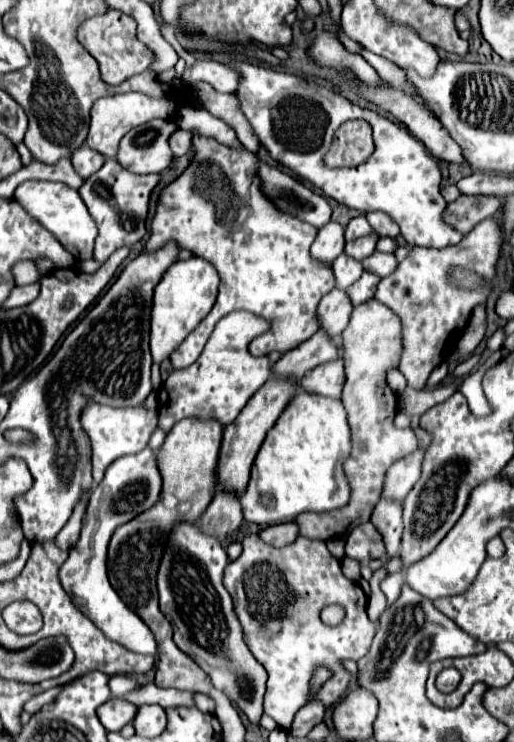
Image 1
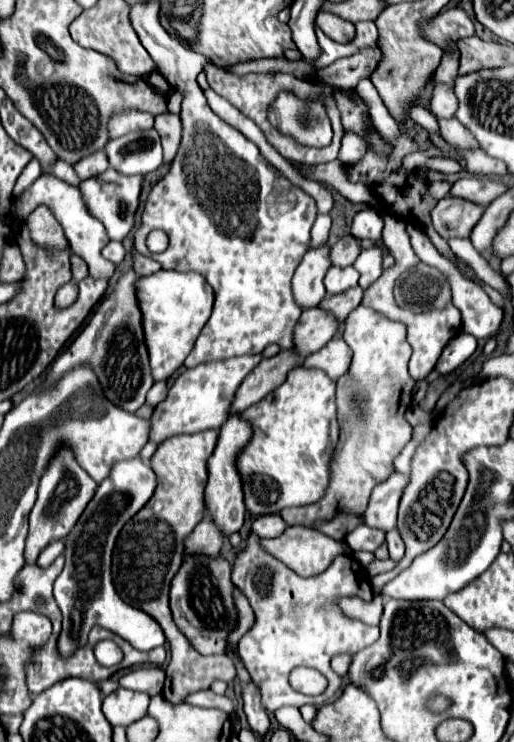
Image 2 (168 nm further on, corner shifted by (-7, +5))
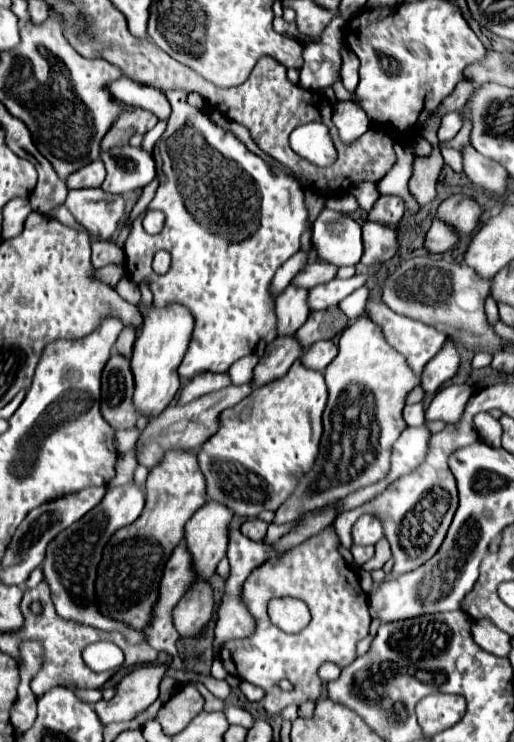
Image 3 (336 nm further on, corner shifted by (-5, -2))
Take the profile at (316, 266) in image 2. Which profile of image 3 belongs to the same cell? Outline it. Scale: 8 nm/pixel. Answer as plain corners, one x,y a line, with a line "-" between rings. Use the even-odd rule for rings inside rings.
289,285
277,299
275,299
275,313
277,313
277,337
281,335
295,335
295,331
305,323
309,315
309,307
305,307
307,291
301,291

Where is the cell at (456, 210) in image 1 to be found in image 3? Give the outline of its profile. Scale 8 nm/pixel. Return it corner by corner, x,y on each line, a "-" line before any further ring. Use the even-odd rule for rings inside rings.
435,219
433,225
431,225
431,229
429,229
427,235
425,235
423,247
425,247
429,253
445,253
445,251
449,251
455,243
457,243
457,233
451,231
449,225
445,225
445,223
441,223
439,219

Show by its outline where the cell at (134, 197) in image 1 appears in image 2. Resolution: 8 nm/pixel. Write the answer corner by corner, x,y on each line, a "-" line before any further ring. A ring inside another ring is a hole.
107,168
107,172
83,180
79,184
81,192
83,192
83,200
89,208
89,212
103,222
107,234
111,240
123,242
123,238
131,232
131,228
135,226
135,212
139,208
139,196
141,196
141,186
143,186
143,176
125,176
115,172
115,168

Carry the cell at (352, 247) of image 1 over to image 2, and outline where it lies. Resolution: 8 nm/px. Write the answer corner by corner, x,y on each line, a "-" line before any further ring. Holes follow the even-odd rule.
343,236
337,244
331,248
331,262
333,266
351,266
355,258
361,254
361,244
355,236

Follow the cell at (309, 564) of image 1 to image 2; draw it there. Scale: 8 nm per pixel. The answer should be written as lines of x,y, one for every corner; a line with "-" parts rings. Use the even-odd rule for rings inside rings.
251,532
247,546
235,558
233,584
247,596
255,612
253,628
249,628
249,632
239,640
239,656
243,658
245,668
253,676
255,684
259,684
267,712
275,712
283,706
299,708
303,704
327,704
343,684
343,678
329,666
331,656
343,652
355,654
371,646
379,638
379,626
367,626
359,620
345,618
339,612
331,612
331,608
337,608
337,596
369,596
369,600
373,598
371,582
365,576
365,570
351,556
337,556
323,574
301,578
281,560
267,554
259,544
259,536
-
297,666
319,670
329,680
327,690
319,696
305,696
295,692
289,684
289,674

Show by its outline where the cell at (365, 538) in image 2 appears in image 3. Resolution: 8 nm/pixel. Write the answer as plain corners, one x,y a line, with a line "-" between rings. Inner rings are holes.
351,547
351,555
353,555
353,561
361,567
365,561
369,561
373,557
373,547

